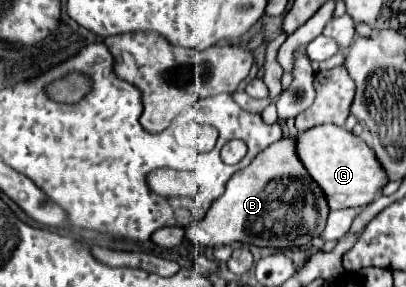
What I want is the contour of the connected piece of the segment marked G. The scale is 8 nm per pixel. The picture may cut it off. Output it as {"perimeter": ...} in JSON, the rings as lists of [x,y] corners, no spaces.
{"perimeter":[[[322,124],[314,126],[308,132],[298,136],[298,158],[310,172],[310,176],[318,182],[318,186],[324,190],[330,210],[340,210],[340,208],[364,208],[370,202],[374,202],[384,186],[388,184],[384,168],[378,164],[378,158],[374,156],[374,150],[360,140],[354,132],[342,128],[342,126],[332,126],[332,124]]]}

